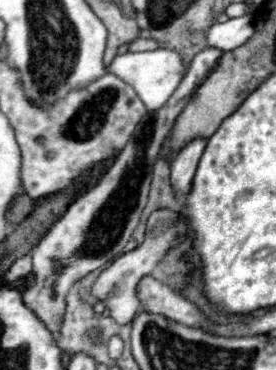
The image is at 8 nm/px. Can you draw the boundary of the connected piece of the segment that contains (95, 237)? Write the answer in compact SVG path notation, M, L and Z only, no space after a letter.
M205 48L191 60L191 66L185 78L181 80L173 96L167 100L167 104L161 110L145 114L133 138L129 140L125 150L119 154L115 164L97 182L97 186L83 192L35 246L35 256L33 256L35 282L23 292L23 302L27 308L31 308L37 314L41 322L45 322L45 326L51 332L61 328L67 290L89 272L105 266L115 256L123 254L123 248L129 242L133 230L137 228L141 212L147 204L153 164L159 158L161 146L165 138L169 136L175 124L175 118L185 108L185 104L195 94L195 90L201 86L201 82L213 72L221 56L223 56L223 50Z

